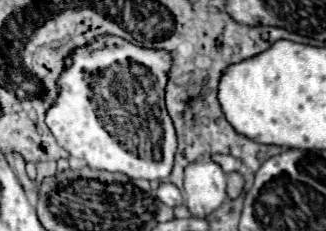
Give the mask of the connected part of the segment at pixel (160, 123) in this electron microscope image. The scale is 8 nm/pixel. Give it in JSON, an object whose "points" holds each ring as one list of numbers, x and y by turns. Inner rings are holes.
{"points":[[98,37,92,45,72,53,72,63,62,73,60,97,46,115,52,135,72,157,84,159,92,169,118,171,132,179,164,181,174,165,176,133,164,107,164,85,168,81,170,55,166,51,142,49,120,37]]}

